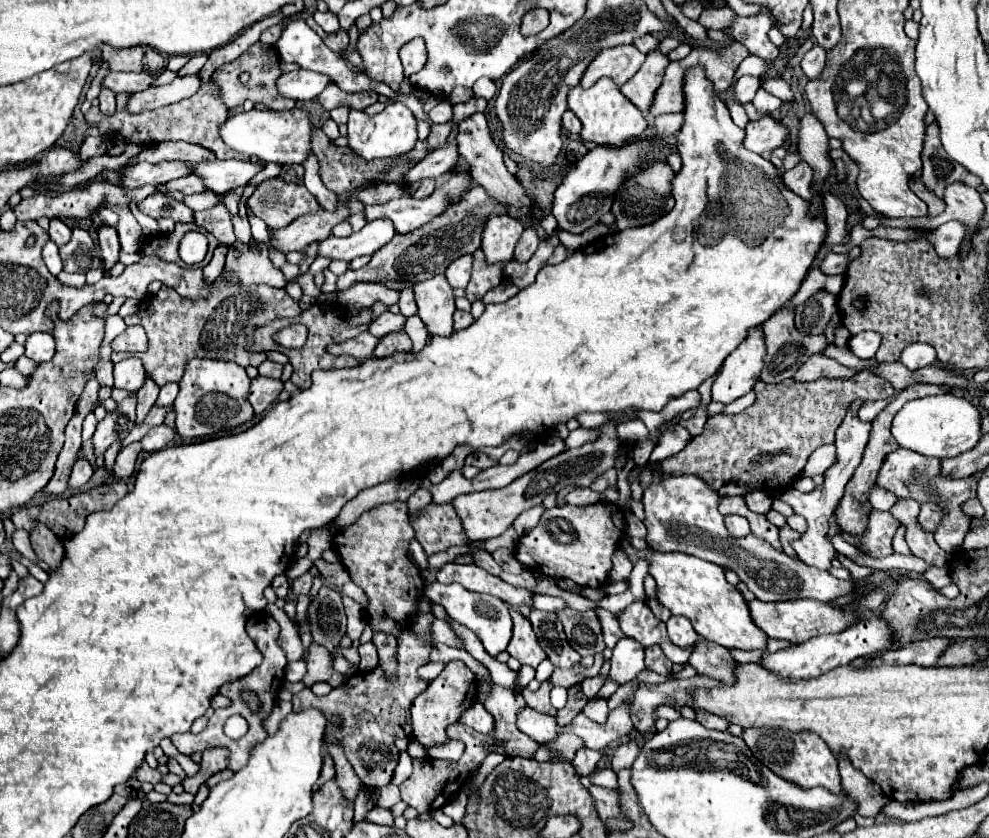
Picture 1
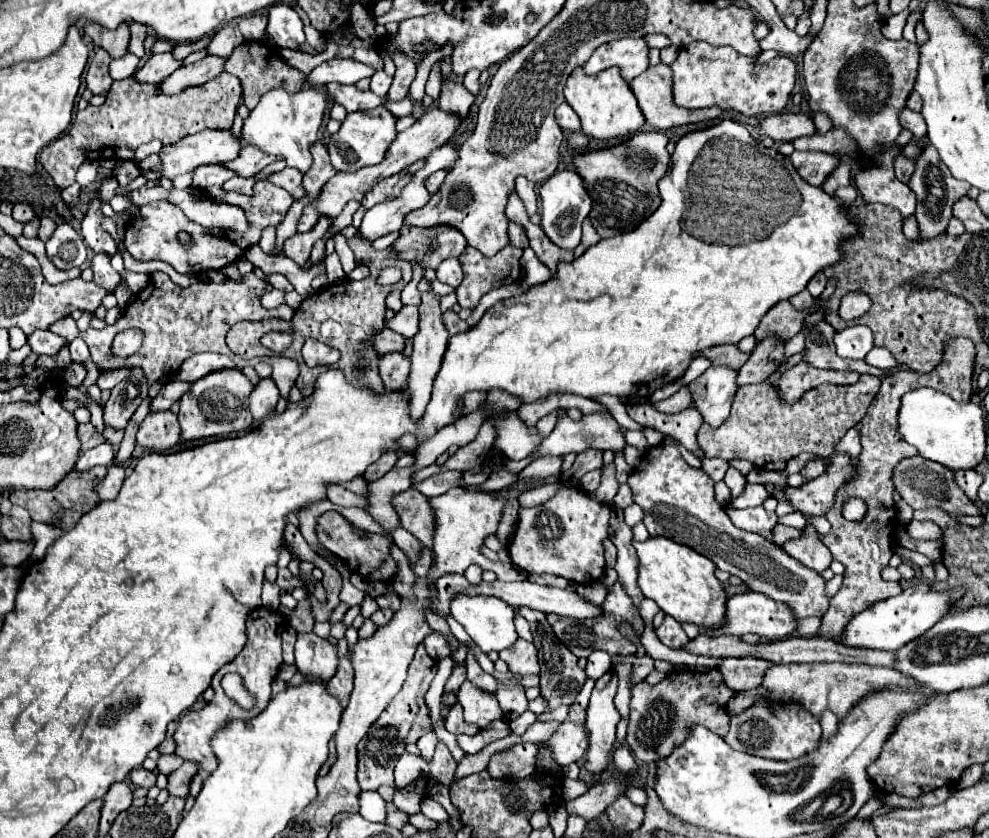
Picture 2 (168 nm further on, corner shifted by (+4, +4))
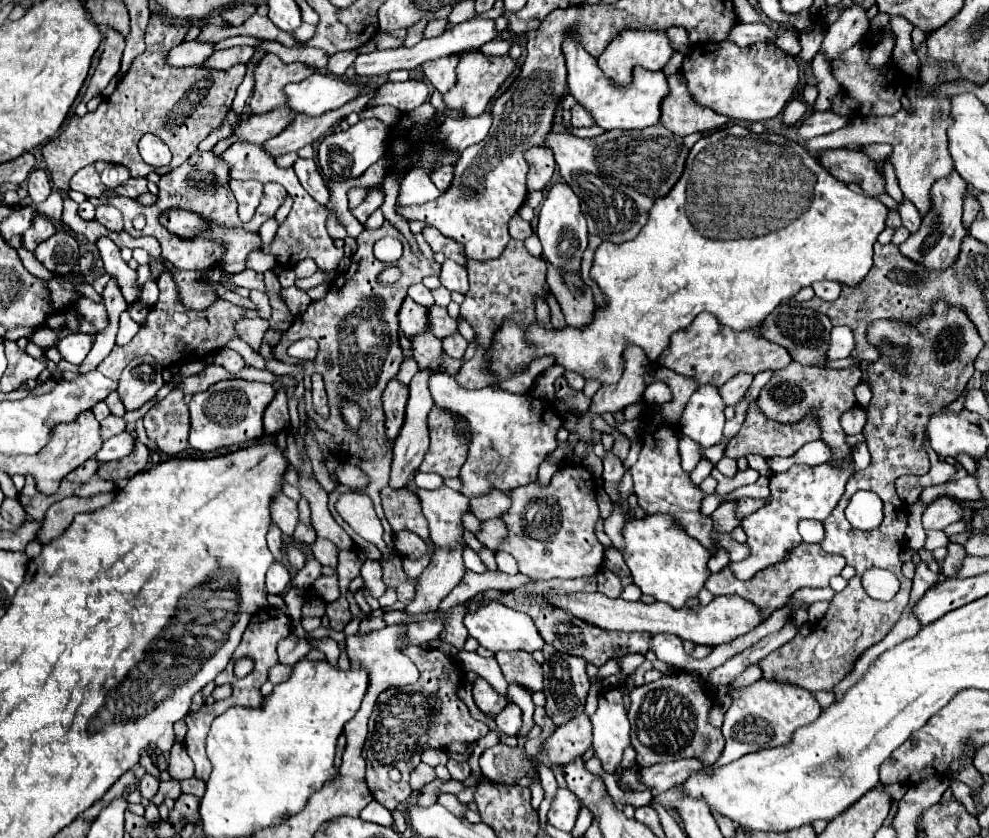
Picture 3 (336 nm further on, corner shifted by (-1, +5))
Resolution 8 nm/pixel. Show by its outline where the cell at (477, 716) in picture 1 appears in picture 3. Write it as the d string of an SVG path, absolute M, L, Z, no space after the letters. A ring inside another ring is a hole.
M405 646L403 650L419 668L421 678L415 684L403 688L391 688L379 694L379 702L371 714L371 732L363 746L363 758L367 762L365 780L375 800L393 812L411 796L409 774L421 762L421 752L427 748L447 748L453 742L473 744L489 732L485 722L475 720L465 702L457 696L463 684L463 672L457 658L443 654L441 650L423 646ZM399 768L403 774L401 782L389 780L389 770Z

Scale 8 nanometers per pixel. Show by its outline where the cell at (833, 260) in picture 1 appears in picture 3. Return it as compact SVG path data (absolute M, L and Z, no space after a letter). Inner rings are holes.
M815 282L813 284L813 290L815 290L815 296L821 298L821 300L827 300L827 302L833 302L839 298L839 292L841 292L841 286L835 284L835 282Z

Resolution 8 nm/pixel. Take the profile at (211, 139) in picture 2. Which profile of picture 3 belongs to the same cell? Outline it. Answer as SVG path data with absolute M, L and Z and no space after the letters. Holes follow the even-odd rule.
M287 106L269 110L267 114L253 114L247 122L241 122L235 130L239 140L247 140L253 144L263 144L269 138L275 138L275 134L281 134L293 120L295 112L287 110Z

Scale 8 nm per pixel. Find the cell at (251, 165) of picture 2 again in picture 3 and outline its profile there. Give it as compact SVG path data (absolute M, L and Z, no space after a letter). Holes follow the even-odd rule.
M375 90L353 98L351 102L347 102L345 106L341 106L339 110L329 110L327 114L321 114L319 118L307 118L305 116L297 116L285 132L281 132L279 136L271 138L265 146L273 156L281 156L287 152L297 152L299 148L311 144L313 140L325 136L325 132L337 124L339 120L343 120L345 116L349 116L351 112L363 112L367 108L367 102L371 102L371 94L375 94Z

